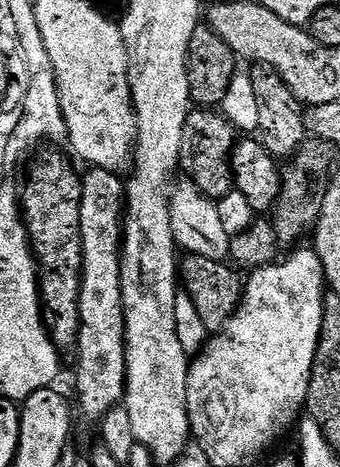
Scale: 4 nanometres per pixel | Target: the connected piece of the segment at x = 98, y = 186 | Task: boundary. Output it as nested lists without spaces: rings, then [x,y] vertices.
[[[88,167],[81,179],[81,246],[83,271],[79,273],[79,337],[75,356],[77,412],[87,420],[102,421],[109,409],[124,399],[127,391],[125,328],[119,253],[123,236],[125,184],[119,172]]]

